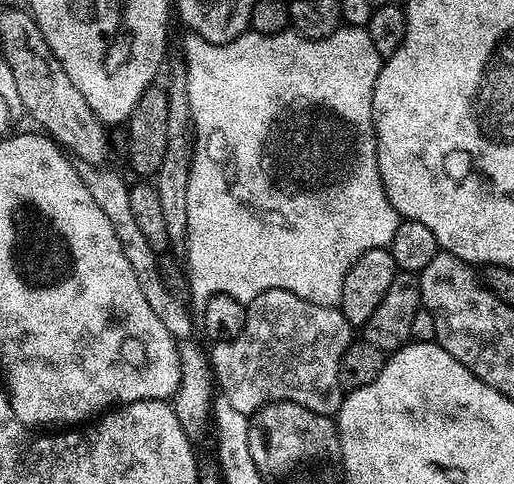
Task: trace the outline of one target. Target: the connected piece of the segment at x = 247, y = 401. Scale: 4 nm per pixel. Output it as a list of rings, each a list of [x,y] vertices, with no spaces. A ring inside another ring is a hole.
[[[266,290],[262,294],[258,294],[258,298],[251,300],[246,307],[248,317],[246,318],[246,326],[242,326],[242,334],[238,334],[238,338],[233,340],[215,342],[211,345],[212,350],[210,348],[211,370],[219,395],[224,396],[226,402],[230,402],[230,406],[235,406],[237,410],[242,410],[242,414],[246,414],[249,417],[262,406],[273,404],[279,400],[298,402],[302,406],[306,406],[306,410],[314,410],[323,416],[335,417],[336,413],[340,411],[340,403],[345,397],[345,393],[340,386],[340,379],[338,378],[338,366],[342,362],[342,354],[346,354],[349,344],[354,339],[354,333],[352,333],[354,332],[354,326],[343,316],[339,307],[327,308],[326,306],[318,306],[306,298],[298,298],[298,294],[290,294],[290,290]]]

